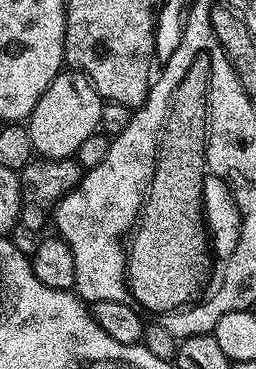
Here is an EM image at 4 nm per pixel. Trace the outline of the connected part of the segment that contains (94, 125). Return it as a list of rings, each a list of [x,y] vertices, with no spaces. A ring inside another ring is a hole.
[[[61,71],[42,91],[42,99],[26,118],[26,128],[33,150],[41,158],[57,161],[63,157],[75,158],[78,147],[100,129],[100,116],[104,101],[90,79],[75,71]]]

